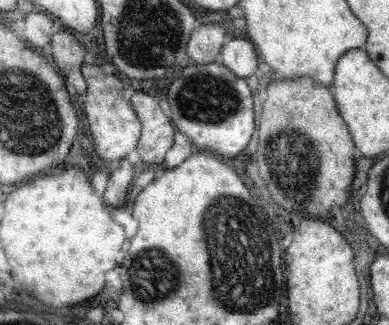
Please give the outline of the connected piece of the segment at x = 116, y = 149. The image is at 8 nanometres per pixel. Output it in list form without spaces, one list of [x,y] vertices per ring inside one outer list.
[[[84,63],[81,69],[87,85],[83,105],[97,155],[103,161],[121,161],[139,145],[140,138],[143,137],[143,124],[139,116],[135,115],[132,102],[123,96],[123,83],[107,67]]]

